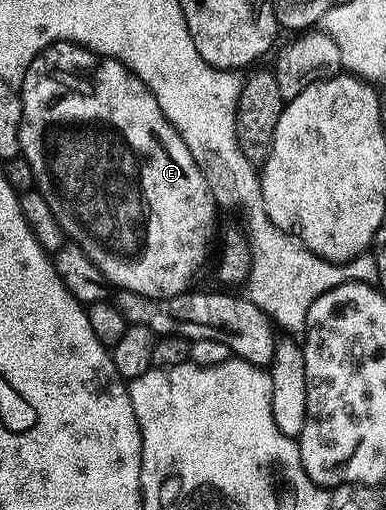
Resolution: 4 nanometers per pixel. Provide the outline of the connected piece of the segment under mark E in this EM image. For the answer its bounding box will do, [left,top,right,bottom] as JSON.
[19,43,217,299]

